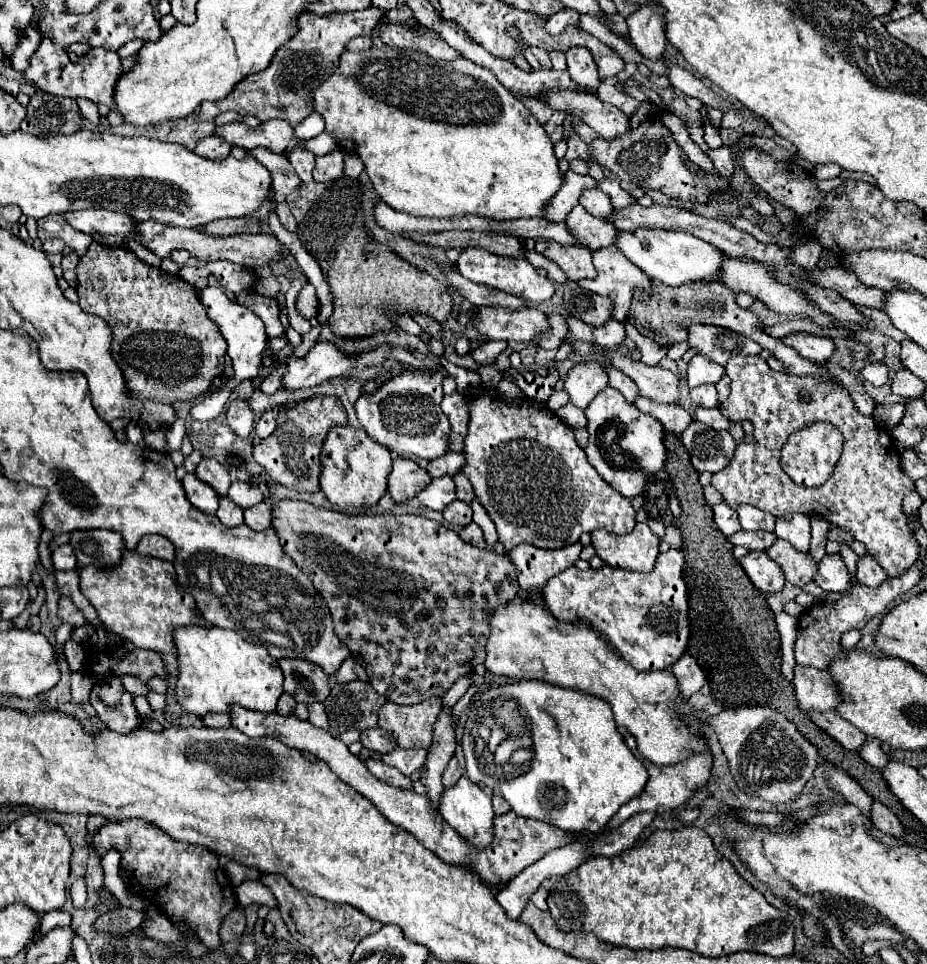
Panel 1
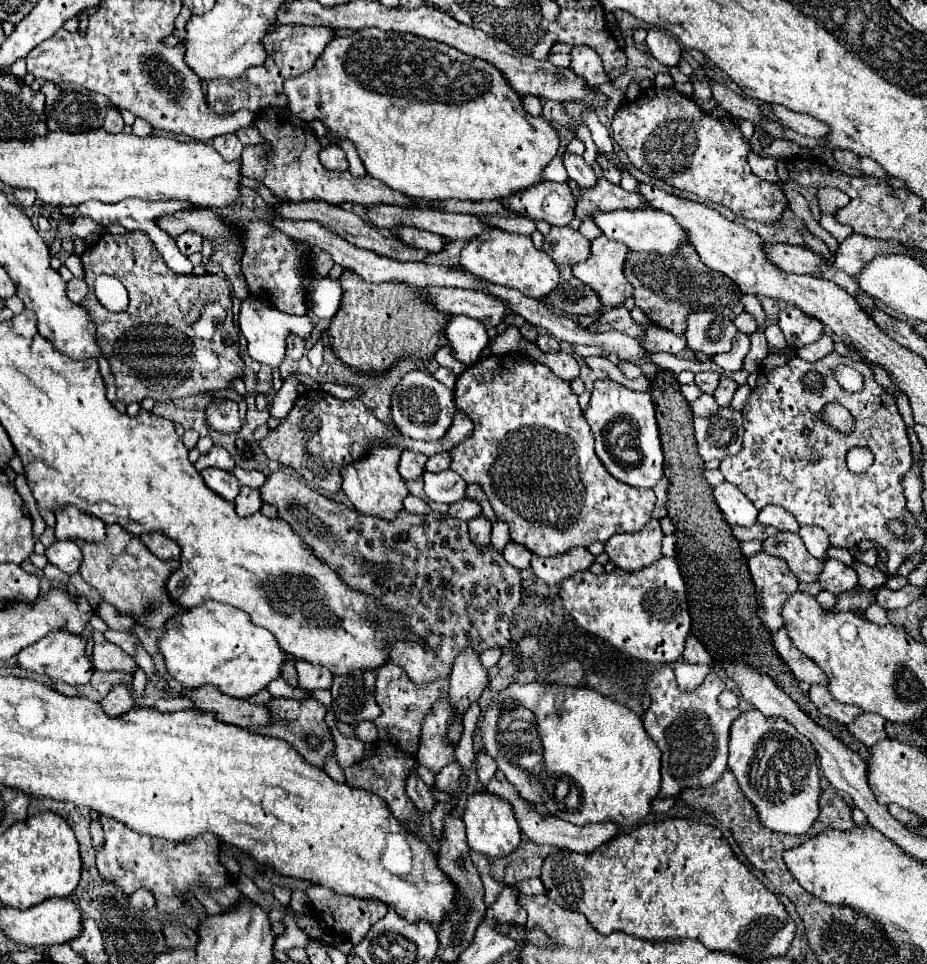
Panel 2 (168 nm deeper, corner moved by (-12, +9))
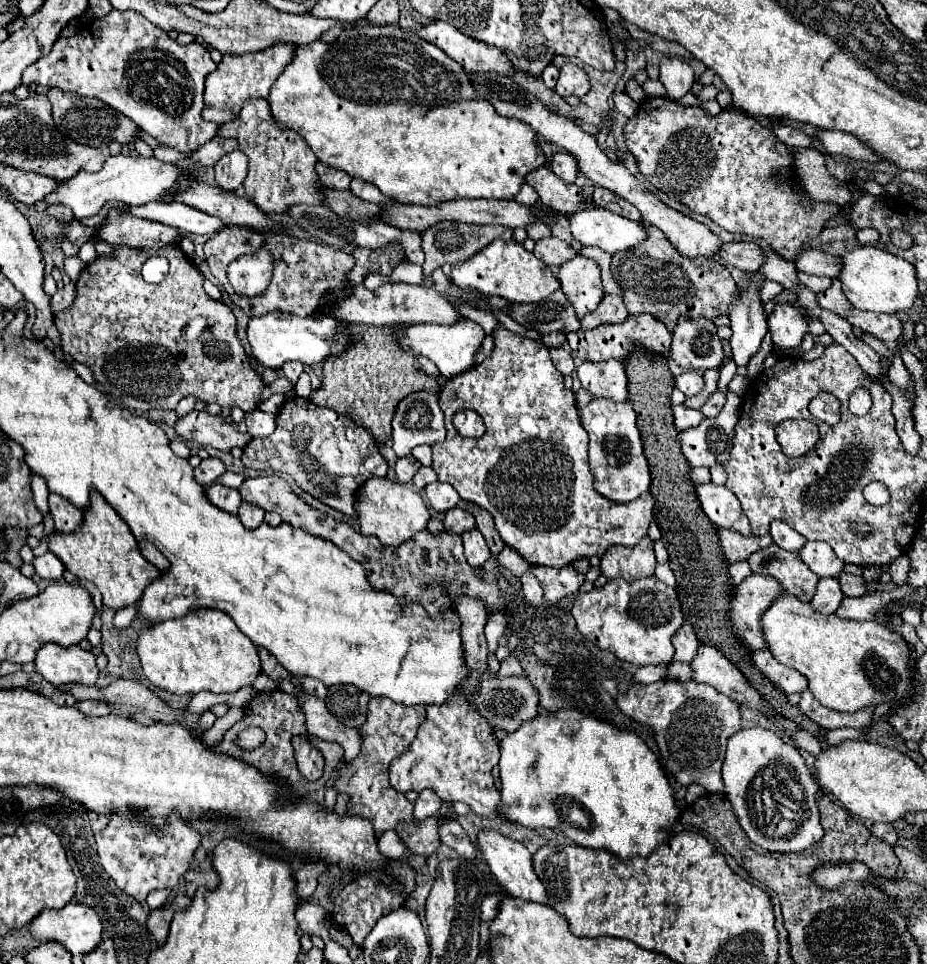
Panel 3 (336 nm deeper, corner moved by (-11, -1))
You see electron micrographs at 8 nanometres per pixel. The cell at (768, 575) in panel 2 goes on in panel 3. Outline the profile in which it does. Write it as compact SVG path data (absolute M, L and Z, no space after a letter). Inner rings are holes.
M749 575L741 585L735 587L729 607L729 621L735 637L751 651L765 649L763 637L759 635L759 615L767 609L781 593L779 583L767 579L767 575Z

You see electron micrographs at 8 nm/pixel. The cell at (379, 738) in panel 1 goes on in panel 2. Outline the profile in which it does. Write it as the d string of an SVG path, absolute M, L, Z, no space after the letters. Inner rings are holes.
M362 721L362 723L356 723L356 737L364 743L376 743L376 737L378 737L378 729L372 721Z

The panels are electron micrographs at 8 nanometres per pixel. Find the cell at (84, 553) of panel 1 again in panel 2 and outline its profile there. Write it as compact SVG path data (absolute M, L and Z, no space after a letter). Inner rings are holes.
M76 507L62 509L56 515L56 537L64 539L82 539L90 543L100 543L106 539L106 523L92 513L78 511Z

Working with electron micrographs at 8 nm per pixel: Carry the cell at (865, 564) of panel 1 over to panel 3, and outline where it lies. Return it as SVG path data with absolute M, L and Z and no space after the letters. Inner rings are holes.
M841 573L837 579L839 579L839 587L845 597L861 597L867 593L863 577L857 577L851 573Z

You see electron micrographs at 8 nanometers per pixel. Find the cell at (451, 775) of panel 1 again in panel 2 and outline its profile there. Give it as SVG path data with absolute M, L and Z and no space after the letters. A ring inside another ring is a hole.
M452 761L436 775L434 785L438 789L446 791L446 793L452 793L452 791L456 791L460 787L460 783L462 783L462 767L460 767L458 761Z

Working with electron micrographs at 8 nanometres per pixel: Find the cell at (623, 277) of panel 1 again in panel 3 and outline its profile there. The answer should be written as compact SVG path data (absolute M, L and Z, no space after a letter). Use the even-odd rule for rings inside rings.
M577 255L559 267L557 277L561 281L561 291L575 307L579 319L583 319L585 313L593 311L599 305L599 299L603 297L603 285L599 265L595 261Z

